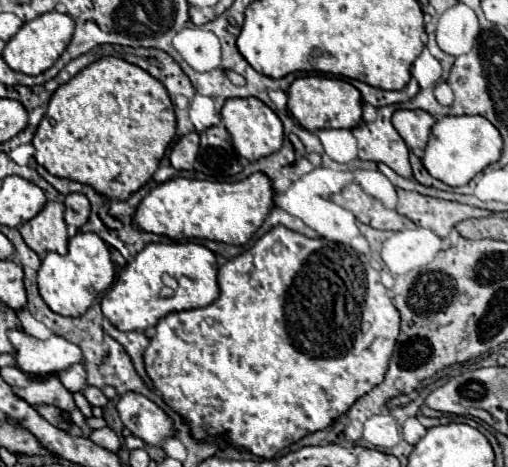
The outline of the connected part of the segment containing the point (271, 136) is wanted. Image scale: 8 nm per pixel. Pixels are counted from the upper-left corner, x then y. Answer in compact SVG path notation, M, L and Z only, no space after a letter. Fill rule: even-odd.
M257 97L227 99L223 109L221 109L221 121L231 135L231 143L235 147L235 151L249 161L255 161L263 155L271 155L271 151L279 151L279 147L283 145L283 123L281 123L281 119L275 115L273 109L269 109Z

